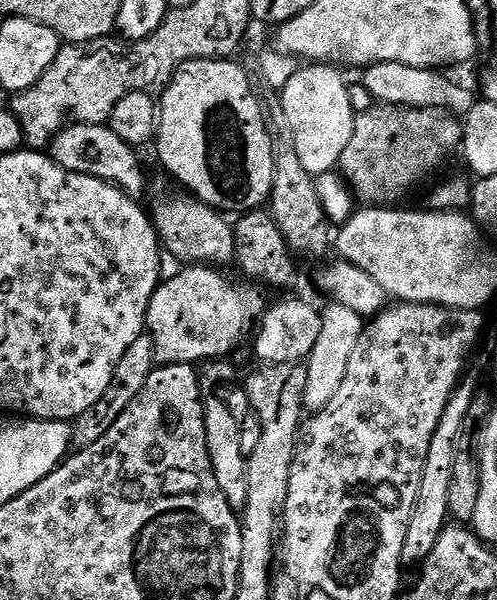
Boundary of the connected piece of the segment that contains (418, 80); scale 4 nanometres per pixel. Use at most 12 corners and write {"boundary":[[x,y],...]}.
{"boundary":[[378,61],[360,83],[375,102],[466,114],[476,97],[442,71]]}

